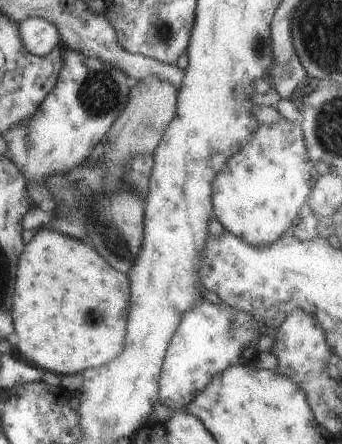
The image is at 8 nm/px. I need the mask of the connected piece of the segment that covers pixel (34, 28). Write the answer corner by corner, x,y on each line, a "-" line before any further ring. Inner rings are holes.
29,17
18,24
22,47
35,56
46,55
53,47
61,45
54,24
39,17

